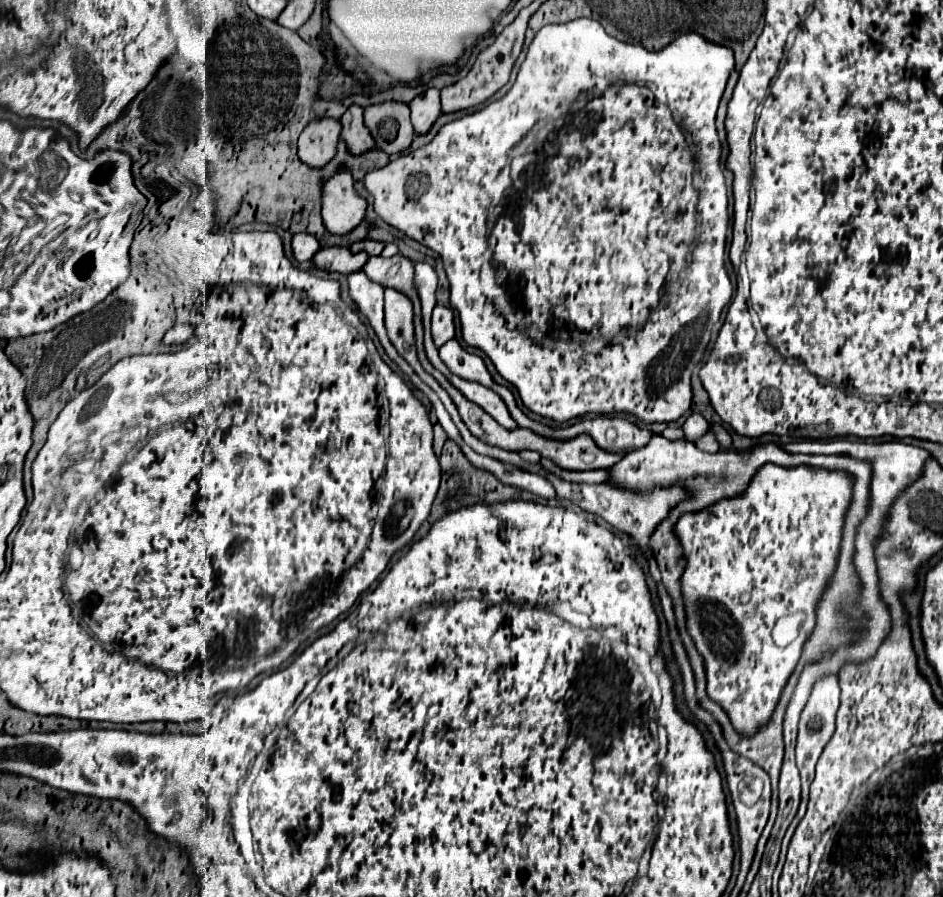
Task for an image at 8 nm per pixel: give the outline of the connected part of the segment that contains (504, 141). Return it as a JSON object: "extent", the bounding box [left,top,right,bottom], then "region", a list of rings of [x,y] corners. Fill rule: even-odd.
{"extent":[365,19,735,423],"region":[[[575,19],[575,21],[571,21],[571,23],[563,23],[563,25],[547,25],[547,27],[543,27],[543,29],[541,29],[541,31],[539,31],[539,33],[537,33],[537,35],[535,35],[535,39],[533,39],[533,43],[531,43],[531,47],[529,47],[529,51],[527,51],[527,59],[525,59],[525,61],[523,61],[523,63],[521,63],[521,69],[519,69],[519,75],[517,75],[517,81],[515,81],[515,85],[513,85],[513,87],[511,87],[511,89],[509,89],[509,93],[507,93],[507,95],[505,95],[505,97],[503,97],[503,99],[499,99],[499,101],[495,101],[495,103],[491,103],[491,105],[487,105],[487,107],[485,107],[485,109],[481,109],[481,111],[477,111],[477,113],[473,113],[473,115],[465,115],[465,117],[461,117],[461,119],[455,119],[455,121],[451,121],[451,123],[447,123],[447,125],[443,125],[443,127],[441,127],[441,131],[439,131],[439,133],[437,133],[437,137],[435,137],[435,139],[433,139],[433,141],[431,141],[431,143],[429,143],[429,145],[425,145],[425,147],[421,147],[421,149],[417,149],[417,151],[413,151],[413,153],[409,153],[409,155],[403,155],[403,157],[399,157],[399,159],[395,159],[395,161],[391,161],[391,163],[387,163],[387,165],[385,165],[385,167],[383,167],[383,169],[379,169],[379,171],[371,171],[371,173],[367,173],[367,175],[365,175],[365,189],[367,189],[367,191],[369,191],[369,193],[371,193],[371,195],[373,195],[373,205],[375,205],[375,213],[377,213],[377,215],[379,215],[379,217],[381,217],[381,219],[383,219],[383,221],[387,221],[387,223],[389,223],[389,225],[391,225],[391,227],[395,227],[395,229],[399,229],[399,231],[403,231],[403,233],[405,233],[405,235],[407,235],[407,237],[411,237],[411,239],[415,239],[415,241],[419,241],[419,243],[421,243],[421,245],[425,245],[425,247],[429,247],[429,249],[433,249],[433,251],[437,251],[437,253],[439,253],[439,255],[441,255],[441,259],[443,259],[443,265],[445,265],[445,271],[447,271],[447,277],[449,277],[449,283],[451,283],[451,307],[453,307],[453,309],[457,309],[457,311],[459,311],[459,319],[461,319],[461,331],[463,331],[463,341],[465,341],[465,343],[467,343],[467,345],[469,345],[469,347],[475,347],[475,349],[481,349],[481,351],[483,351],[483,353],[485,353],[485,355],[487,355],[487,357],[489,357],[489,359],[491,359],[491,361],[493,361],[493,365],[495,365],[495,369],[497,369],[497,371],[499,371],[499,375],[501,375],[501,377],[503,377],[503,379],[505,379],[505,381],[509,381],[509,383],[511,383],[511,385],[515,385],[515,387],[517,387],[517,391],[519,391],[519,395],[521,395],[521,401],[523,401],[523,405],[525,405],[525,407],[527,407],[527,409],[531,409],[531,411],[533,411],[533,413],[537,413],[537,415],[541,415],[541,417],[549,417],[549,419],[555,419],[555,421],[559,421],[559,423],[563,423],[563,421],[569,421],[569,419],[575,419],[575,417],[579,417],[579,415],[585,415],[585,413],[629,413],[629,415],[635,415],[635,417],[639,417],[639,419],[641,419],[641,421],[645,421],[645,423],[671,423],[671,421],[677,421],[677,419],[679,419],[679,417],[681,417],[681,415],[683,415],[683,413],[685,413],[685,411],[687,411],[687,409],[689,409],[689,407],[691,407],[691,371],[693,371],[693,367],[695,367],[695,365],[697,365],[697,363],[699,363],[699,361],[701,361],[701,357],[703,357],[703,353],[705,353],[705,347],[707,347],[707,343],[709,343],[709,339],[711,339],[711,327],[713,327],[713,325],[715,325],[715,323],[717,323],[717,321],[719,321],[719,317],[721,317],[721,311],[723,311],[723,307],[725,307],[725,305],[727,305],[727,303],[729,303],[729,299],[731,299],[731,298],[732,298],[732,295],[733,295],[733,285],[732,285],[732,283],[731,283],[731,281],[729,281],[729,277],[727,277],[727,271],[725,271],[725,265],[723,265],[723,263],[725,263],[725,237],[727,237],[727,229],[729,229],[729,221],[727,221],[727,189],[725,189],[725,177],[723,177],[723,173],[721,173],[721,167],[719,167],[719,155],[721,155],[721,145],[719,145],[719,137],[717,137],[717,131],[715,131],[715,113],[717,113],[717,105],[719,105],[719,99],[721,99],[721,95],[723,95],[723,91],[725,91],[725,85],[727,85],[727,79],[729,79],[729,73],[731,73],[731,72],[732,72],[732,71],[733,71],[733,69],[734,69],[734,65],[735,65],[735,60],[734,60],[734,53],[733,53],[733,51],[731,51],[731,49],[727,49],[727,47],[719,47],[719,45],[713,45],[713,43],[707,43],[707,41],[705,41],[705,39],[703,39],[703,37],[699,37],[699,35],[695,35],[695,33],[691,33],[691,35],[683,35],[683,37],[679,37],[679,39],[677,39],[677,41],[675,41],[675,43],[671,43],[671,45],[667,45],[667,47],[665,47],[665,49],[661,49],[661,51],[647,51],[647,49],[645,49],[645,47],[639,47],[639,45],[633,45],[633,43],[623,43],[623,41],[619,41],[619,39],[615,39],[615,37],[611,37],[611,35],[607,35],[607,33],[605,33],[605,29],[603,29],[603,27],[601,27],[601,23],[599,23],[599,21],[595,21],[595,19]],[[585,95],[591,95],[591,97],[593,97],[593,95],[601,95],[601,97],[599,97],[599,99],[597,99],[597,129],[595,129],[595,131],[593,131],[593,133],[585,133],[585,131],[583,131],[583,129],[581,129],[581,147],[577,147],[577,149],[573,149],[573,151],[571,151],[571,149],[565,149],[565,147],[567,147],[567,143],[563,143],[563,145],[559,145],[559,141],[555,141],[555,139],[553,139],[553,137],[551,137],[551,135],[547,135],[547,137],[545,137],[545,143],[537,143],[537,142],[539,142],[539,141],[538,141],[538,139],[537,139],[537,131],[536,131],[536,129],[541,129],[541,128],[542,128],[542,129],[545,129],[545,127],[557,127],[557,121],[555,121],[555,119],[563,119],[563,118],[562,118],[562,117],[563,117],[563,113],[565,113],[565,111],[571,111],[571,109],[572,109],[572,106],[571,106],[571,104],[574,104],[574,101],[575,101],[575,99],[576,99],[576,100],[577,100],[577,99],[579,99],[579,98],[581,98],[581,97],[585,97]],[[651,103],[659,103],[659,104],[665,104],[665,107],[663,107],[663,113],[667,113],[667,115],[665,115],[665,117],[657,117],[657,115],[653,115],[653,113],[651,113]],[[667,106],[668,106],[668,107],[669,107],[669,109],[670,109],[670,110],[671,110],[671,112],[672,112],[672,113],[673,113],[673,114],[675,114],[675,115],[672,115],[672,116],[673,116],[673,118],[674,118],[674,119],[675,119],[675,120],[676,120],[676,121],[677,121],[677,122],[681,122],[681,123],[683,123],[683,129],[685,129],[685,131],[687,131],[687,133],[689,133],[689,135],[691,135],[691,139],[693,139],[693,143],[695,143],[695,157],[693,157],[693,153],[691,153],[691,149],[689,149],[689,145],[687,145],[687,143],[685,143],[685,137],[683,137],[683,129],[681,129],[681,127],[679,127],[679,125],[677,125],[677,123],[675,123],[675,121],[673,121],[673,119],[669,119],[669,109],[667,109]],[[518,155],[523,155],[523,161],[525,161],[525,165],[527,165],[527,167],[523,167],[523,169],[521,169],[521,171],[519,171],[519,173],[517,173],[517,175],[513,175],[513,173],[511,173],[511,175],[510,175],[510,173],[509,173],[509,170],[510,170],[510,169],[511,169],[511,162],[512,162],[512,159],[513,159],[513,158],[514,158],[514,157],[516,157],[516,156],[518,156]],[[575,170],[576,170],[576,172],[578,172],[578,173],[579,173],[579,175],[576,175],[576,177],[577,177],[577,176],[578,176],[578,179],[577,179],[577,178],[576,178],[576,179],[571,179],[571,183],[563,183],[563,187],[551,187],[551,190],[546,190],[546,187],[545,187],[545,183],[561,183],[561,175],[567,175],[567,171],[575,171]],[[499,205],[501,205],[501,207],[499,207],[499,211],[497,211],[497,219],[495,219],[495,223],[493,223],[493,225],[491,225],[491,247],[489,247],[489,248],[488,248],[488,246],[487,246],[487,239],[489,239],[489,227],[487,227],[487,215],[488,215],[488,211],[489,211],[489,210],[490,210],[490,209],[493,209],[493,208],[495,208],[495,207],[496,207],[496,206],[499,206]],[[491,259],[492,259],[492,262],[493,262],[493,264],[494,264],[494,265],[495,265],[495,267],[497,267],[497,279],[499,279],[499,283],[503,283],[503,285],[505,285],[505,283],[507,283],[507,281],[509,281],[509,280],[512,280],[512,279],[514,279],[514,278],[515,278],[515,280],[516,280],[516,281],[517,281],[517,283],[516,283],[516,284],[517,284],[517,289],[518,289],[518,290],[519,290],[519,291],[522,291],[522,293],[523,293],[523,294],[522,294],[522,295],[523,295],[523,303],[519,303],[519,301],[513,301],[513,299],[511,299],[511,301],[495,301],[495,299],[493,299],[493,297],[489,297],[489,296],[488,296],[488,295],[487,295],[487,294],[486,294],[486,291],[485,291],[485,287],[486,287],[486,288],[491,288],[491,290],[493,290],[493,288],[494,288],[494,289],[495,289],[495,288],[497,288],[497,290],[498,290],[498,291],[499,291],[499,285],[498,285],[498,284],[497,284],[497,283],[482,283],[482,282],[481,282],[481,274],[480,274],[480,273],[481,273],[481,267],[483,267],[483,266],[486,266],[486,265],[490,265],[490,266],[489,266],[489,267],[490,267],[490,270],[491,270],[491,268],[493,268],[493,266],[492,266],[492,264],[491,264]],[[543,307],[555,307],[555,345],[553,345],[553,335],[549,335],[549,333],[543,333]]]}

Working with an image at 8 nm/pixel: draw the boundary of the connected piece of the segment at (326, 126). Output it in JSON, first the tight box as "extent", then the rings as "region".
{"extent":[297,119,339,169],"region":[[[319,119],[305,127],[297,143],[297,157],[311,169],[325,167],[337,153],[339,141],[339,121],[335,119]]]}

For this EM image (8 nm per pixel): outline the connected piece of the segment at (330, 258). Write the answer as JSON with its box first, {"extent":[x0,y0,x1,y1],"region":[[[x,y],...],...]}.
{"extent":[313,247,369,275],"region":[[[323,247],[315,253],[313,263],[317,265],[317,269],[323,271],[337,271],[343,275],[361,271],[363,265],[367,263],[369,255],[367,253],[351,253],[347,247]]]}

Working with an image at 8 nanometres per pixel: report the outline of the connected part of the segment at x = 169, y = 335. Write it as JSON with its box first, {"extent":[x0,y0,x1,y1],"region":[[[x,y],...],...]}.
{"extent":[161,323,193,345],"region":[[[177,323],[175,327],[171,327],[164,337],[161,339],[163,345],[183,345],[189,337],[193,337],[193,327],[191,325],[181,325]]]}

